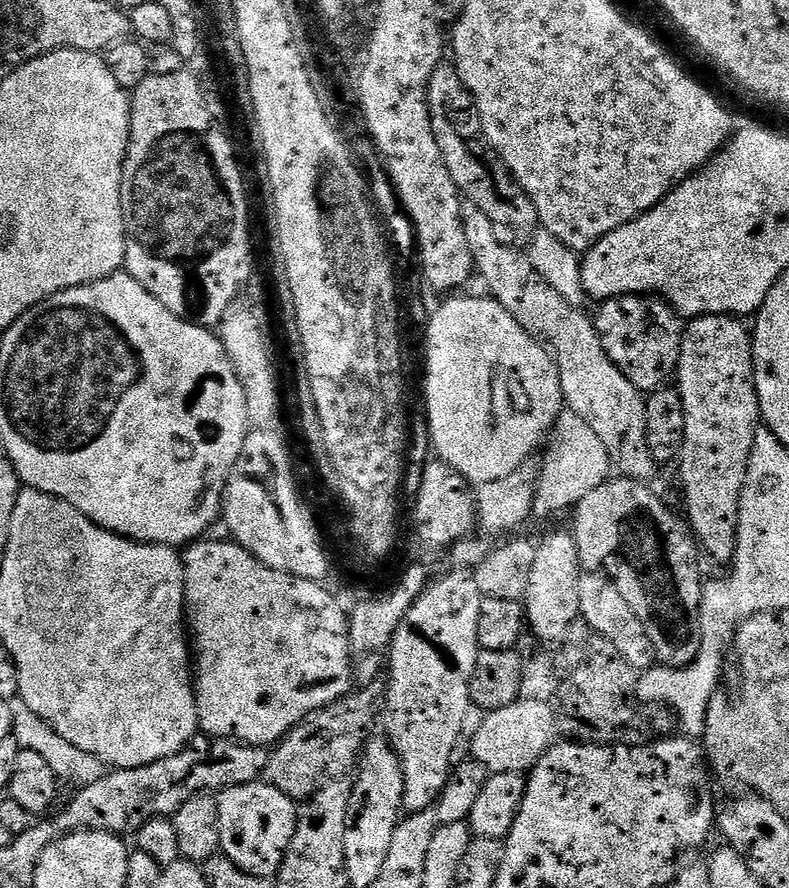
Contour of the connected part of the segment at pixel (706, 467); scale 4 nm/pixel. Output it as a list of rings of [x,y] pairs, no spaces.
[[[698,316],[689,319],[683,329],[680,361],[677,362],[674,371],[674,384],[680,389],[680,397],[684,403],[684,441],[680,447],[678,465],[680,464],[680,484],[684,487],[684,508],[688,511],[686,520],[690,525],[691,535],[698,541],[699,547],[703,551],[705,548],[714,559],[724,562],[731,561],[732,555],[736,553],[736,518],[740,509],[740,490],[744,485],[744,471],[748,468],[748,459],[754,446],[754,434],[762,424],[756,383],[752,377],[752,338],[749,329],[747,327],[744,329],[740,324],[743,323],[734,316]]]

